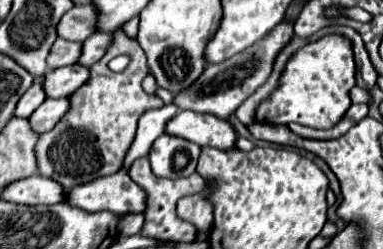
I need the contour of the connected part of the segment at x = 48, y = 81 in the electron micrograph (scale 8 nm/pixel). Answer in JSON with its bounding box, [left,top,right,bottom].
[43,64,89,98]

